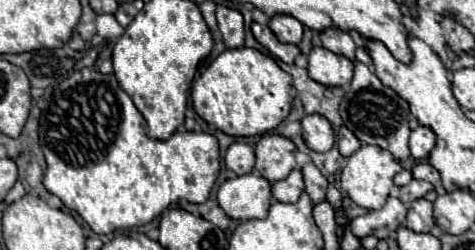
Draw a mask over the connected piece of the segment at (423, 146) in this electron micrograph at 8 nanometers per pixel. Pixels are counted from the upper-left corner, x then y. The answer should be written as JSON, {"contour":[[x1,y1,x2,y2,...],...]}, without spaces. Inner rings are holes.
{"contour":[[418,127,410,133,410,153,416,161,424,161,428,157,428,151,434,147,436,137,432,135,432,129]]}

